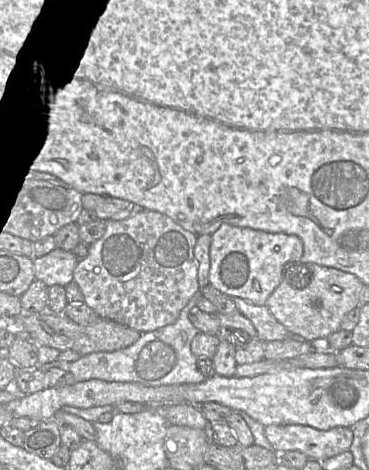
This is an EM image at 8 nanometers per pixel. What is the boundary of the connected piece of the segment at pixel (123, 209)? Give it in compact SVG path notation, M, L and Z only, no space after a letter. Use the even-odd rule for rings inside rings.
M87 193L82 197L83 208L93 211L98 219L126 219L131 215L146 210L143 207L125 199L109 196Z

